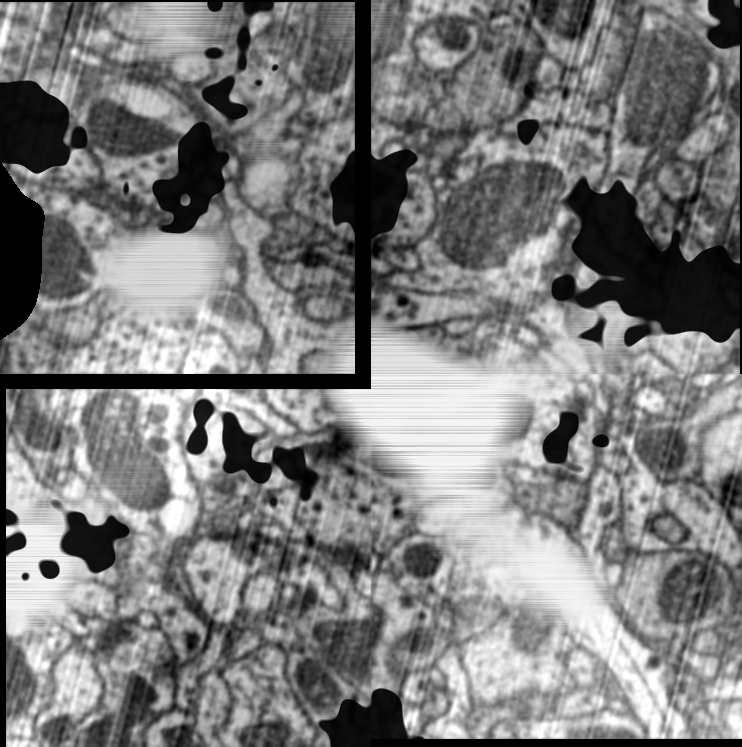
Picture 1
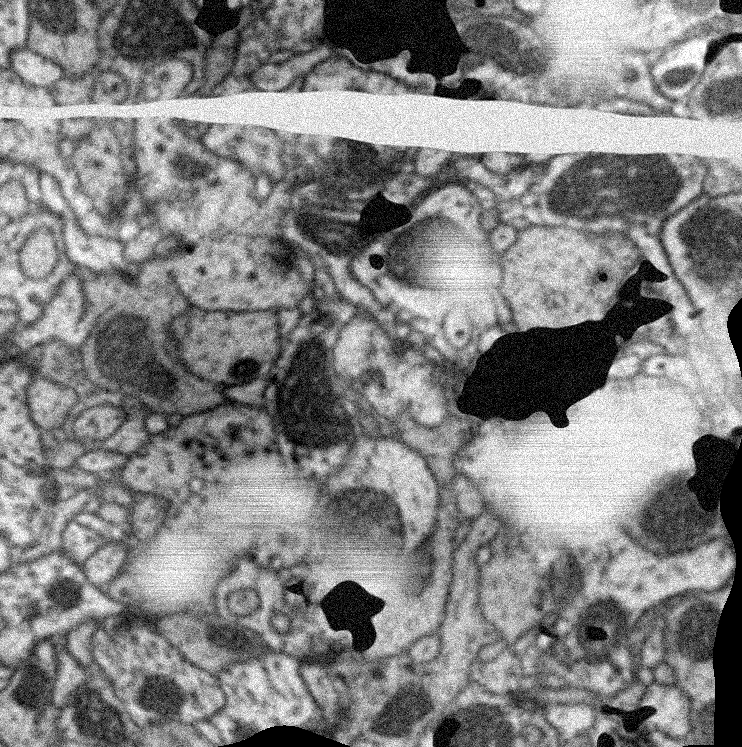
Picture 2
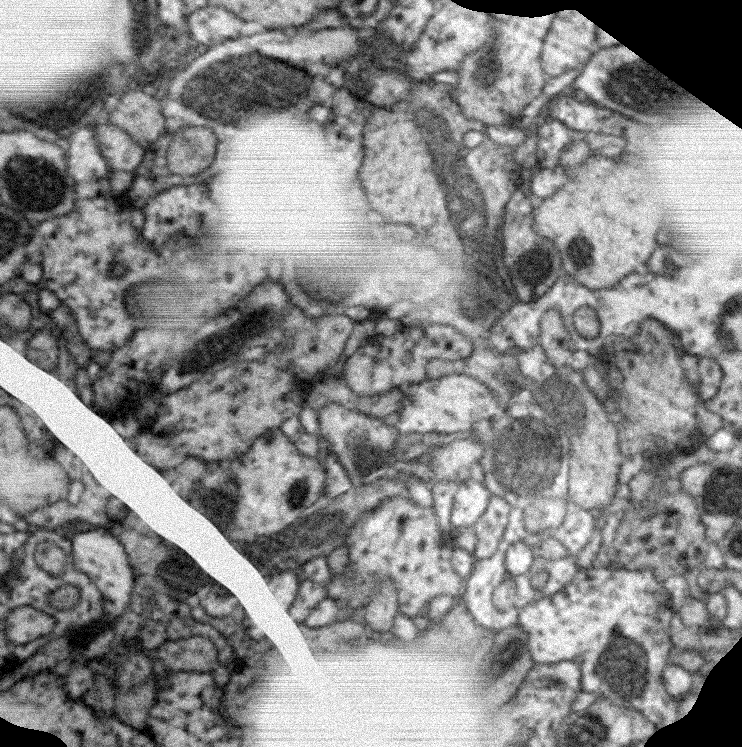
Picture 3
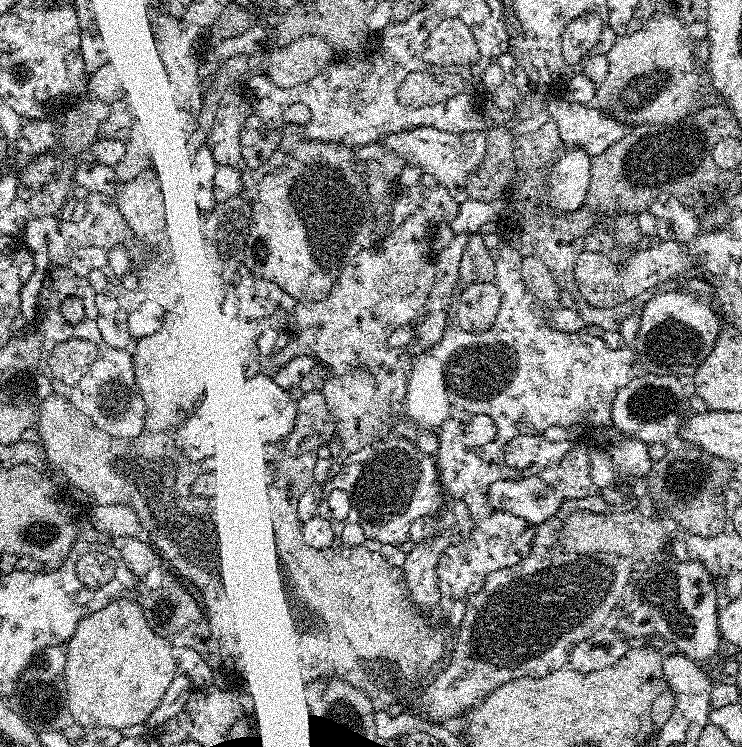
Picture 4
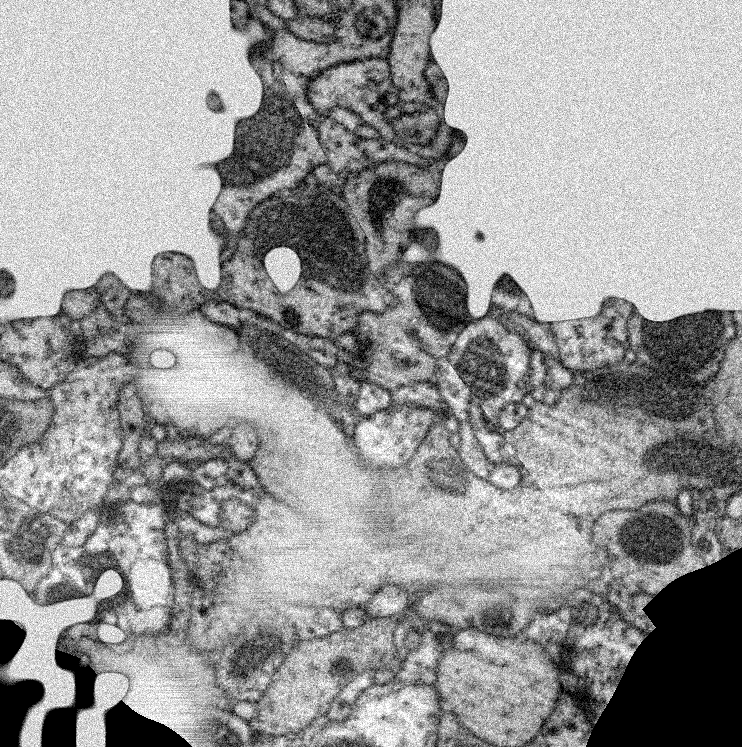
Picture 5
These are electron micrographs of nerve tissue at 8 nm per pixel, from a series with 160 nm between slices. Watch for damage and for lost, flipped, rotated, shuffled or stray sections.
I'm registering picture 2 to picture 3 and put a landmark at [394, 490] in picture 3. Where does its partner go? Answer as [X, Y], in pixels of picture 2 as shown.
[256, 426]

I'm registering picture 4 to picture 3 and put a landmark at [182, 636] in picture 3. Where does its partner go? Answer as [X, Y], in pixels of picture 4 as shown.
[302, 83]

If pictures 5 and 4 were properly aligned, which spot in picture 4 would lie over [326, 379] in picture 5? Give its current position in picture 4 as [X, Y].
[237, 310]

